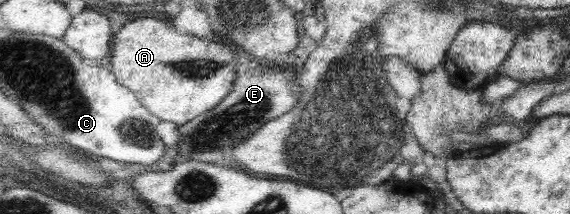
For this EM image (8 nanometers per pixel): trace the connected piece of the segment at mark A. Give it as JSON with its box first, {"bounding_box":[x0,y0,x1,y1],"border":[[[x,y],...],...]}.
{"bounding_box":[109,18,237,125],"border":[[[142,18],[124,24],[112,40],[114,50],[109,64],[112,66],[112,74],[116,77],[116,81],[130,89],[140,104],[154,117],[180,125],[206,112],[208,108],[214,108],[230,92],[237,60],[234,57],[235,49],[230,44],[180,34],[169,23],[168,20]]]}

